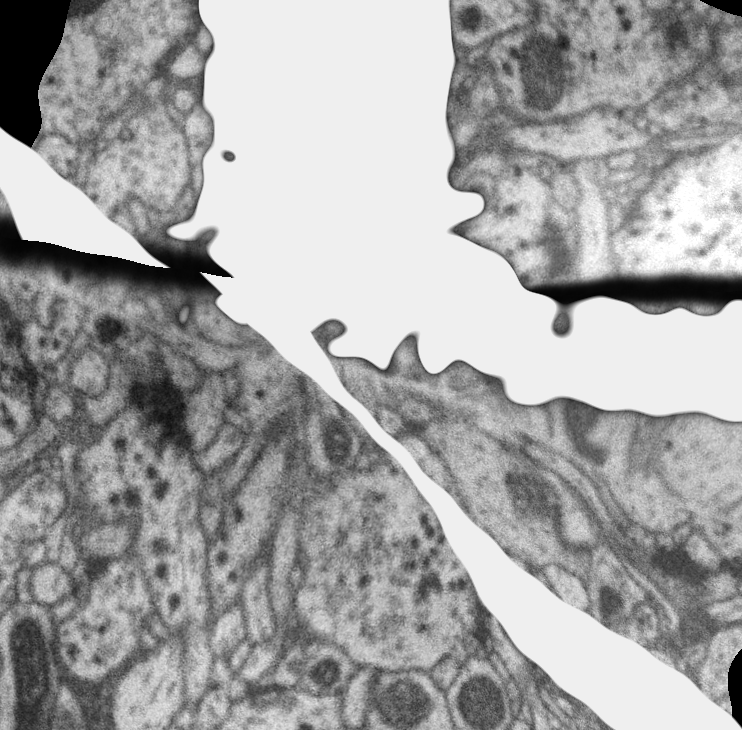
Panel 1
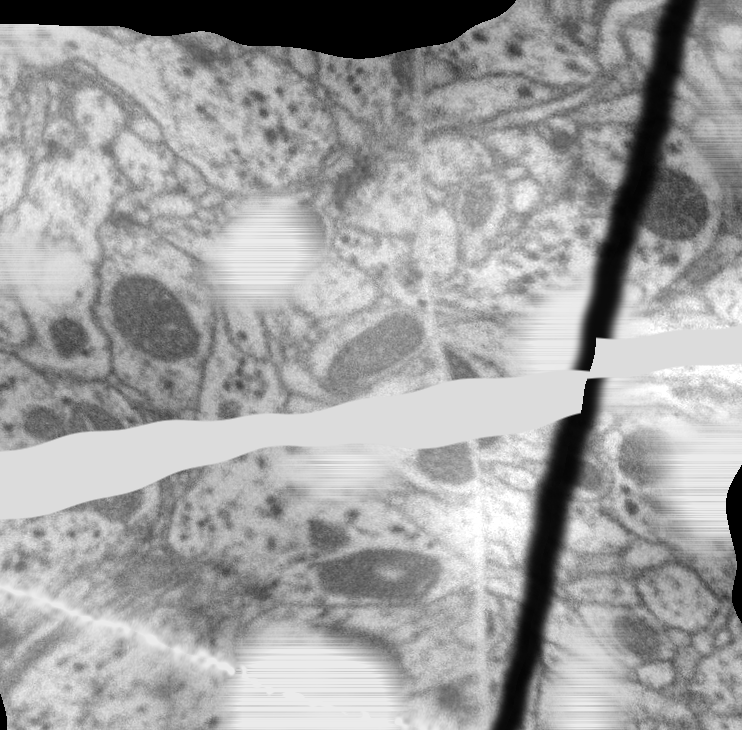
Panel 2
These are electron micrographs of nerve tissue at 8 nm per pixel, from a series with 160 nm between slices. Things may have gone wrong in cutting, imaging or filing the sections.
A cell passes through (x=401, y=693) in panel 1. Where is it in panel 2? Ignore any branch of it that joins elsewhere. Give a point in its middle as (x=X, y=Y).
(x=678, y=596)

